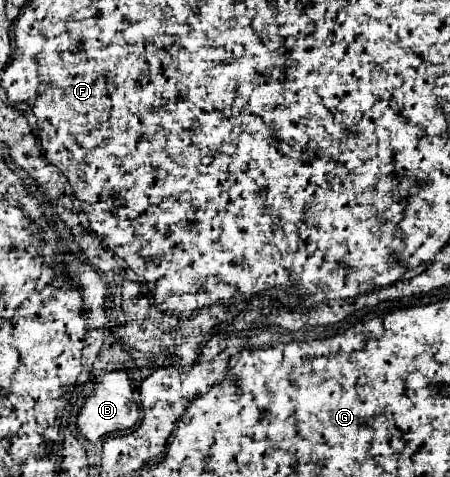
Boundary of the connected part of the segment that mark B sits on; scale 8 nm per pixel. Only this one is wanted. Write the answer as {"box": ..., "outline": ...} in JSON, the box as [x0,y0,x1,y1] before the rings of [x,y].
{"box":[77,372,139,444],"outline":[[[109,372],[103,376],[101,382],[95,384],[91,396],[85,400],[85,404],[77,416],[77,428],[83,434],[83,438],[87,438],[89,442],[95,444],[101,438],[113,436],[119,430],[127,430],[127,428],[135,426],[137,420],[139,420],[139,408],[133,398],[131,380],[127,378],[125,372]]]}

